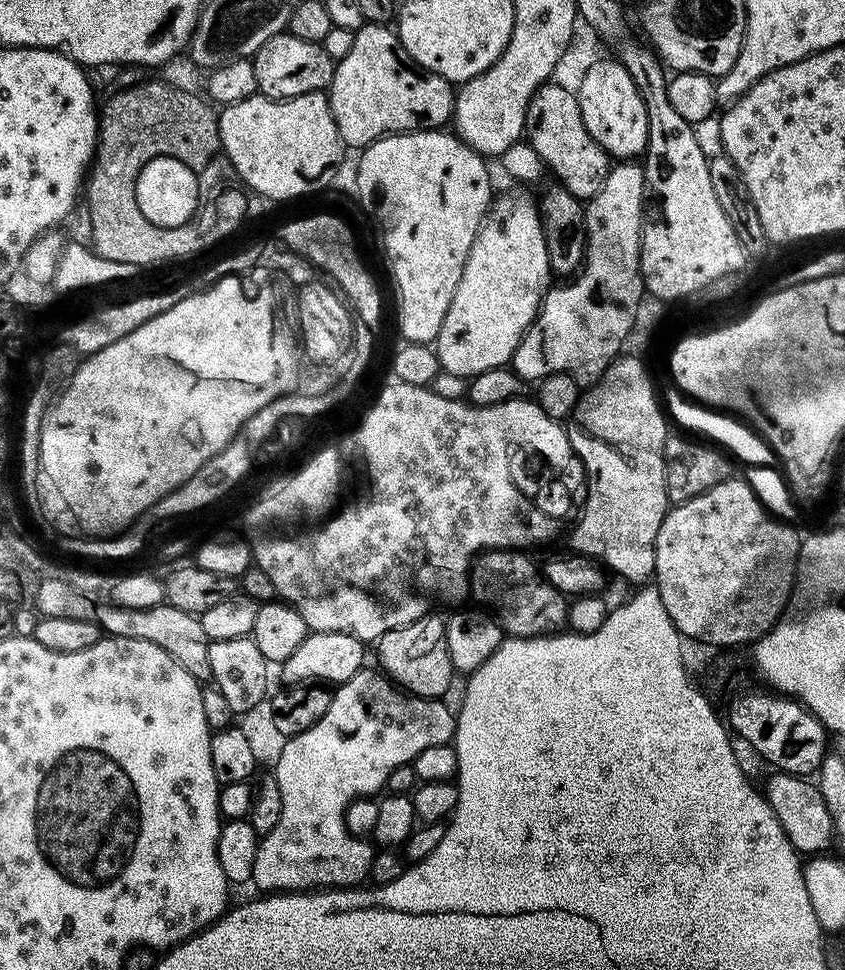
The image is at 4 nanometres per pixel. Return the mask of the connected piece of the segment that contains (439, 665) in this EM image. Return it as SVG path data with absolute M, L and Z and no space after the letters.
M431 612L405 627L387 631L379 637L376 648L377 667L403 691L413 696L437 699L442 697L455 675L445 642L445 619Z

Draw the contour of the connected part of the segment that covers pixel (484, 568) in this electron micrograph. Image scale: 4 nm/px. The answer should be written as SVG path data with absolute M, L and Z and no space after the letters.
M489 548L472 560L468 569L467 587L481 605L494 613L496 621L509 637L546 636L556 634L568 623L565 593L544 579L543 571L523 551L511 548Z

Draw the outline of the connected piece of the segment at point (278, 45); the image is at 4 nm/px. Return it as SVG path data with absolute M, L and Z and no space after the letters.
M286 30L262 42L251 61L254 66L257 93L268 97L269 100L289 100L302 94L324 92L332 83L332 75L336 69L333 58L326 52L323 44L294 38L294 34Z

